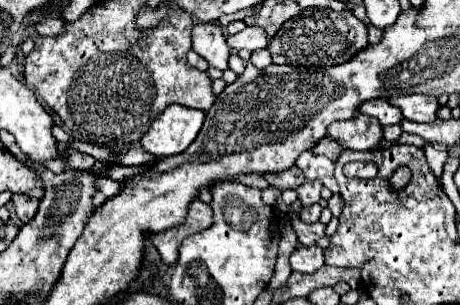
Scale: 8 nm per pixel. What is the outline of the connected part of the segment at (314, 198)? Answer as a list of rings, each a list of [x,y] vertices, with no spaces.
[[[316,179],[316,181],[306,181],[306,183],[302,183],[302,185],[296,189],[298,201],[302,203],[302,207],[320,203],[320,191],[322,191],[322,183],[320,183],[318,179]]]

